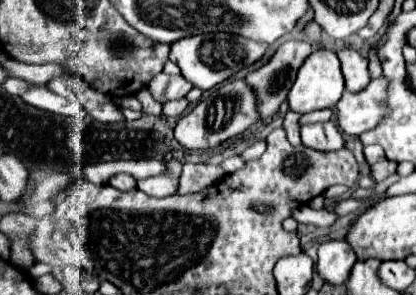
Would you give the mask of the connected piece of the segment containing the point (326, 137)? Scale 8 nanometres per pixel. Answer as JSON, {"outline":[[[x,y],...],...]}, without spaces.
{"outline":[[[323,122],[323,124],[303,124],[301,126],[301,140],[307,148],[317,148],[317,150],[323,150],[323,152],[331,152],[331,150],[337,150],[341,148],[343,142],[343,136],[337,128],[335,122]]]}

